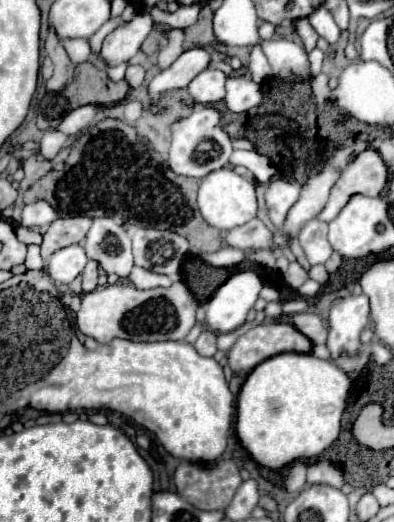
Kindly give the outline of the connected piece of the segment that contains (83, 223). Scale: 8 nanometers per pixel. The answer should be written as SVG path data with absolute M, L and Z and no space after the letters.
M75 216L75 218L57 218L55 222L51 222L49 230L43 234L43 244L41 244L41 256L43 260L47 260L53 252L71 246L71 244L79 244L87 230L91 226L91 218L89 216Z

